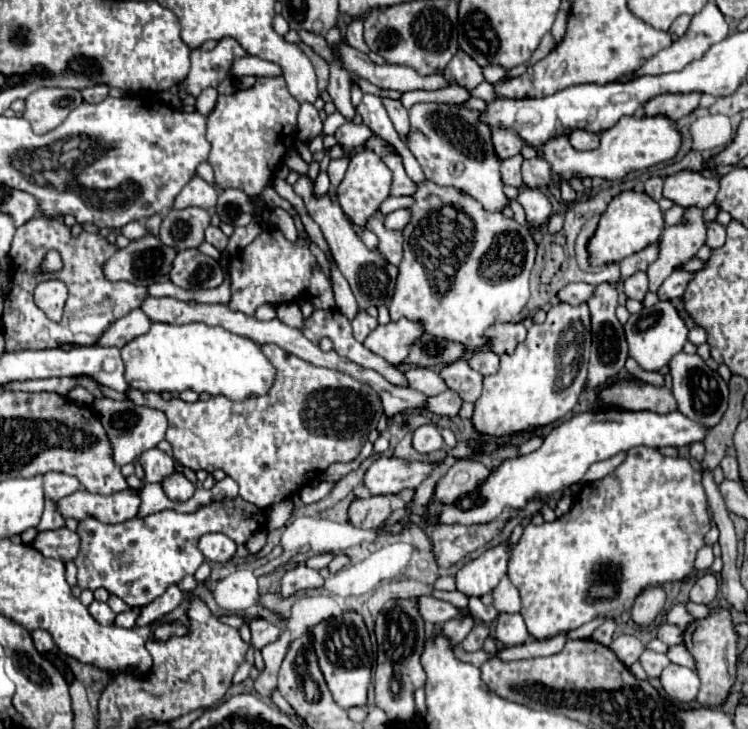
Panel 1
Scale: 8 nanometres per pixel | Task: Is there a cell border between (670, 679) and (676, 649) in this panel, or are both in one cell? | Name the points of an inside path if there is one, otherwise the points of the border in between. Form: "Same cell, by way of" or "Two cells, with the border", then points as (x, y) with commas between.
Two cells, with the border (670, 662), (673, 662), (673, 664), (680, 664), (681, 666), (686, 666), (687, 668), (691, 668), (691, 670), (696, 671)

